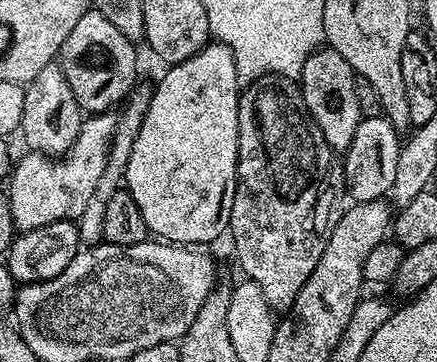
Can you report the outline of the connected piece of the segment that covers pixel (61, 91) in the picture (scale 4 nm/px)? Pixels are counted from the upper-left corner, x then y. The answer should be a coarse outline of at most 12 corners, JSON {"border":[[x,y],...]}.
{"border":[[58,62],[25,84],[19,131],[58,157],[85,118]]}

